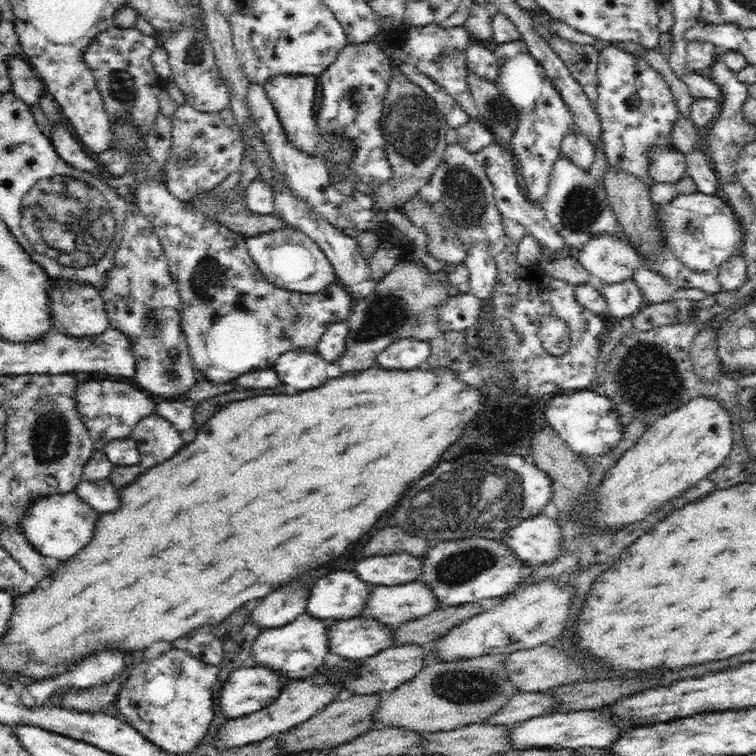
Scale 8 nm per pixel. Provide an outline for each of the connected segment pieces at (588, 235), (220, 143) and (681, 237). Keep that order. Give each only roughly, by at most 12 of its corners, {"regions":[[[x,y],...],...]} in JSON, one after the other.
{"regions":[[[556,159],[537,203],[573,252],[594,235],[629,243],[603,184]],[[184,102],[162,169],[189,201],[239,171],[244,138],[231,107]],[[720,193],[662,204],[670,251],[716,271],[742,251],[742,223]]]}

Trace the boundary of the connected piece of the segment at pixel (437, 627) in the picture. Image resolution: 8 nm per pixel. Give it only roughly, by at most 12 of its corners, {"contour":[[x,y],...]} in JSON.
{"contour":[[478,602],[436,608],[393,629],[398,644],[429,646],[480,614]]}

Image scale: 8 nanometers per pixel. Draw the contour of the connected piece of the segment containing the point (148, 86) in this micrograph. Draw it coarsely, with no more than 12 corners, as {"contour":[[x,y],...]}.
{"contour":[[113,25],[83,56],[105,111],[144,137],[166,80],[160,41]]}

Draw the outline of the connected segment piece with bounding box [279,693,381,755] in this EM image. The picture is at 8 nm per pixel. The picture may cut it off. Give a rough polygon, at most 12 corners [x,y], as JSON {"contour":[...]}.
{"contour":[[381,694],[332,701],[279,734],[283,755],[327,750],[378,726]]}

